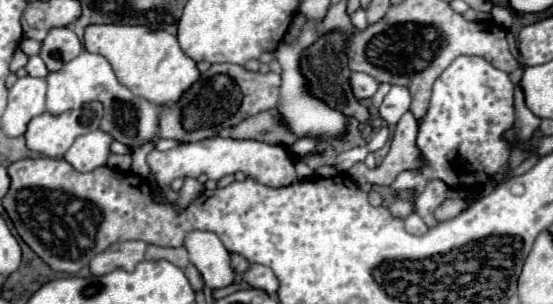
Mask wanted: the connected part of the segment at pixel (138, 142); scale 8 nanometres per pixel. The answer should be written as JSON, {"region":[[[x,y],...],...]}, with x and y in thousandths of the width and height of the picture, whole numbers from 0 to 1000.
{"region":[[[146,171],[136,197],[118,211],[107,237],[92,237],[85,250],[85,368],[110,375],[128,355],[145,355],[168,332],[183,336],[190,375],[197,375],[197,414],[186,414],[193,441],[201,441],[212,467],[233,480],[241,546],[237,559],[259,586],[269,579],[266,507],[280,487],[288,461],[288,355],[284,342],[244,316],[230,283],[222,283],[193,191],[183,178]]]}

